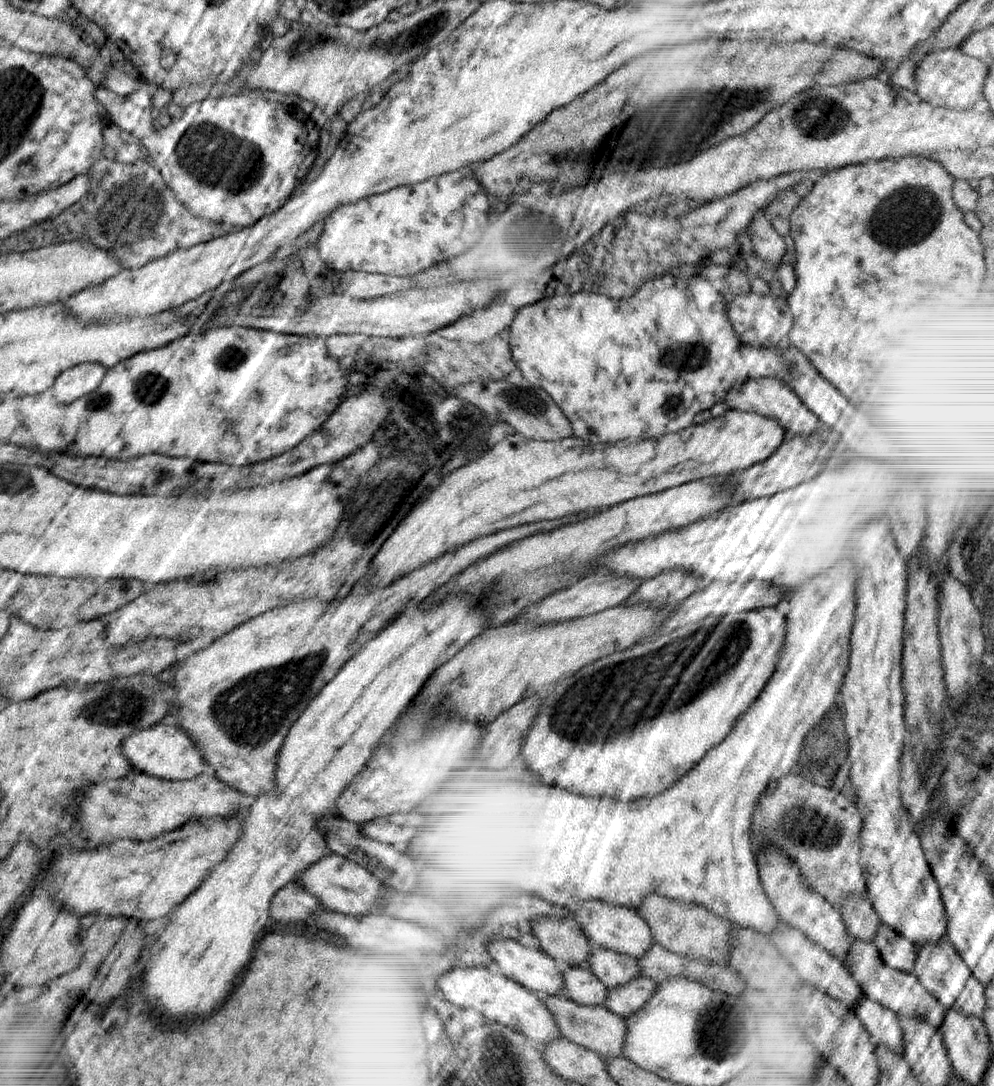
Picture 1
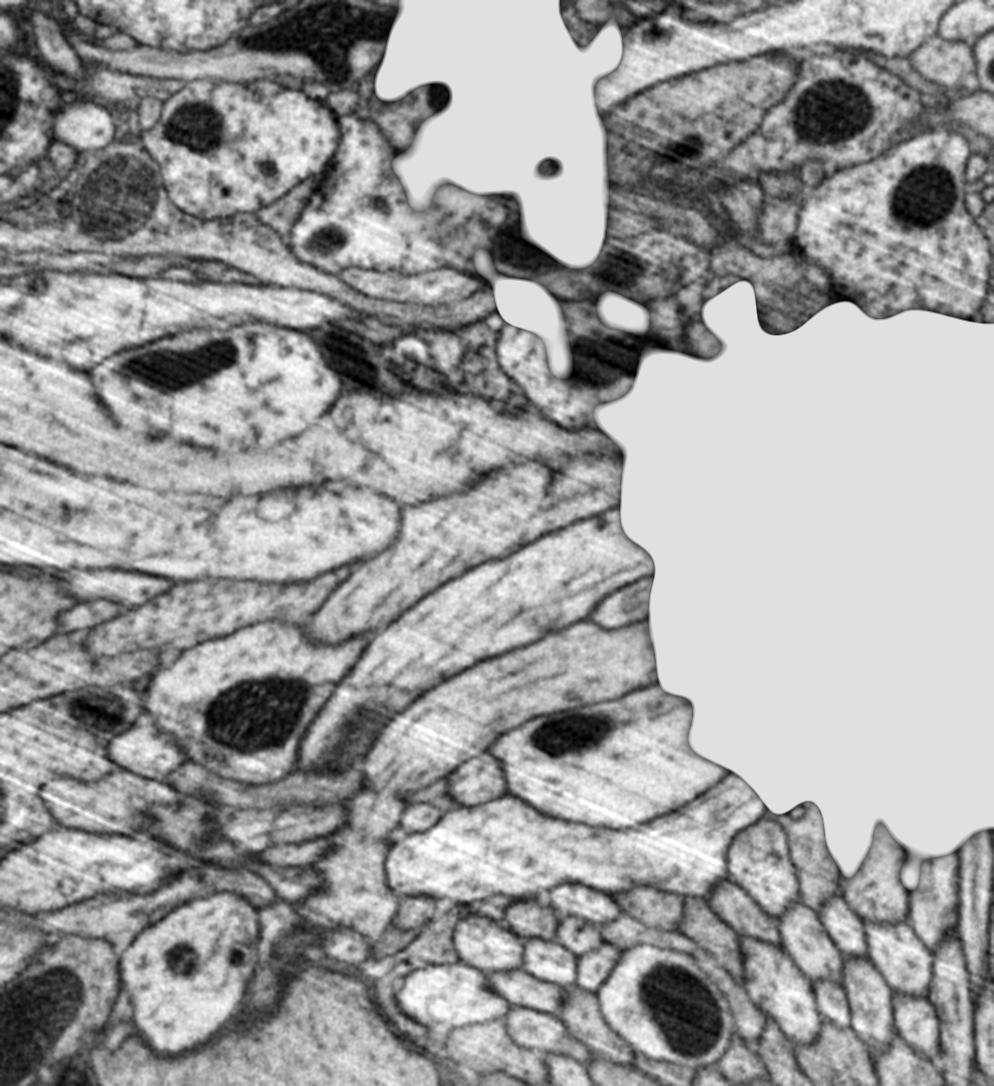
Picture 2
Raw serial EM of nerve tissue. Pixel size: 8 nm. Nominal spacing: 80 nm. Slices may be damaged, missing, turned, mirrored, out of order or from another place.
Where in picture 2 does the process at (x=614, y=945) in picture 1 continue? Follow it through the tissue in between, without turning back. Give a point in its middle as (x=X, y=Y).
(x=587, y=903)

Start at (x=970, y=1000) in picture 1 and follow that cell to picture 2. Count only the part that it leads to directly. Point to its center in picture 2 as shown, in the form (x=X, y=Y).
(x=906, y=964)

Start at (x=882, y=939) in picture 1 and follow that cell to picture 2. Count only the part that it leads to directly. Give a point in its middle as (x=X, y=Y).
(x=847, y=930)

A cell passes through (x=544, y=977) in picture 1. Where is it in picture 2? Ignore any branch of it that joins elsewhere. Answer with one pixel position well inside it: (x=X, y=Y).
(x=480, y=943)

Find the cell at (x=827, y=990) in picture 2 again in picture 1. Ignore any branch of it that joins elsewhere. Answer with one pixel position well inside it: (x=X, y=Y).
(x=886, y=1027)

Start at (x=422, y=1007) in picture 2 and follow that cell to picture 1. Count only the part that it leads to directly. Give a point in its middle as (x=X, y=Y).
(x=497, y=1000)

